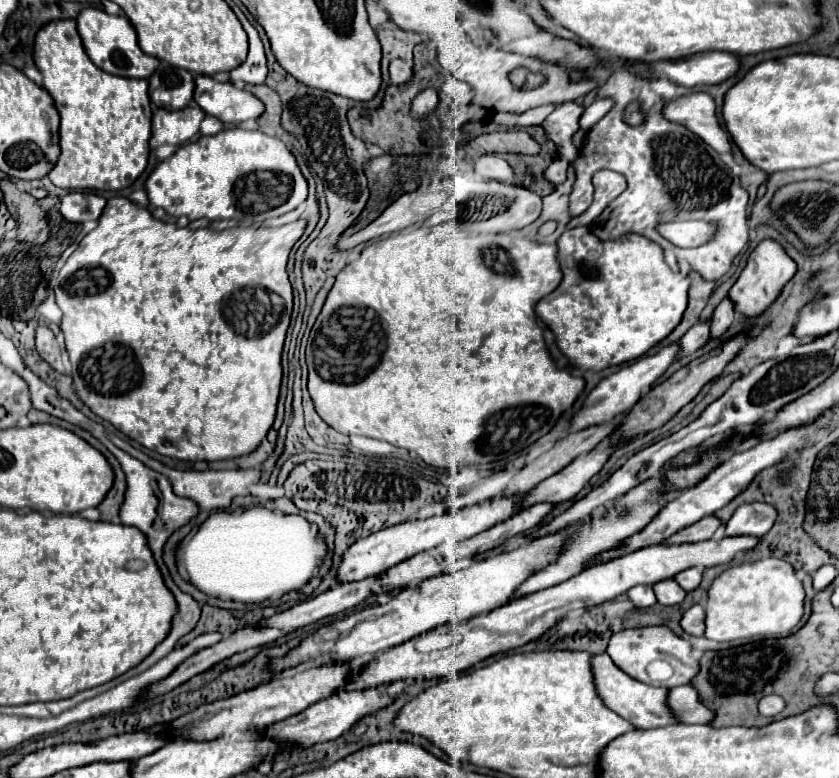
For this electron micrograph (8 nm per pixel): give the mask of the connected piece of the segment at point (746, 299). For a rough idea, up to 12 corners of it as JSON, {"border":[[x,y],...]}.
{"border":[[763,242],[729,290],[757,316],[797,270],[779,242]]}

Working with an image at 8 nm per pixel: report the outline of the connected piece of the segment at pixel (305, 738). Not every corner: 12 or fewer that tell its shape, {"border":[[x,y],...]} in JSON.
{"border":[[383,688],[339,692],[269,734],[303,748],[327,742],[355,720],[395,702]]}

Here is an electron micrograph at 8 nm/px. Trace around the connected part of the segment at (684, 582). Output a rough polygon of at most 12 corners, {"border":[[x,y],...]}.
{"border":[[699,568],[679,572],[675,580],[685,592],[701,584]]}

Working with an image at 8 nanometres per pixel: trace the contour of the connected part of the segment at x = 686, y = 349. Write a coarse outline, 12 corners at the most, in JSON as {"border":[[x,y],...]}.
{"border":[[703,320],[681,338],[683,356],[711,338],[711,320]]}

